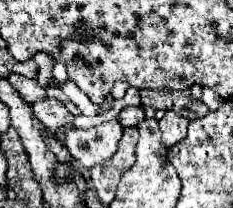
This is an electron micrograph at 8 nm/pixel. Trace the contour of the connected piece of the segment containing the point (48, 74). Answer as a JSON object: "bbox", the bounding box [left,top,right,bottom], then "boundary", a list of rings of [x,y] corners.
{"bbox":[32,52,54,88],"boundary":[[[44,52],[36,54],[32,60],[38,64],[38,84],[40,84],[42,88],[50,88],[50,86],[52,86],[50,82],[52,82],[54,60],[52,60],[48,54],[44,54]]]}

